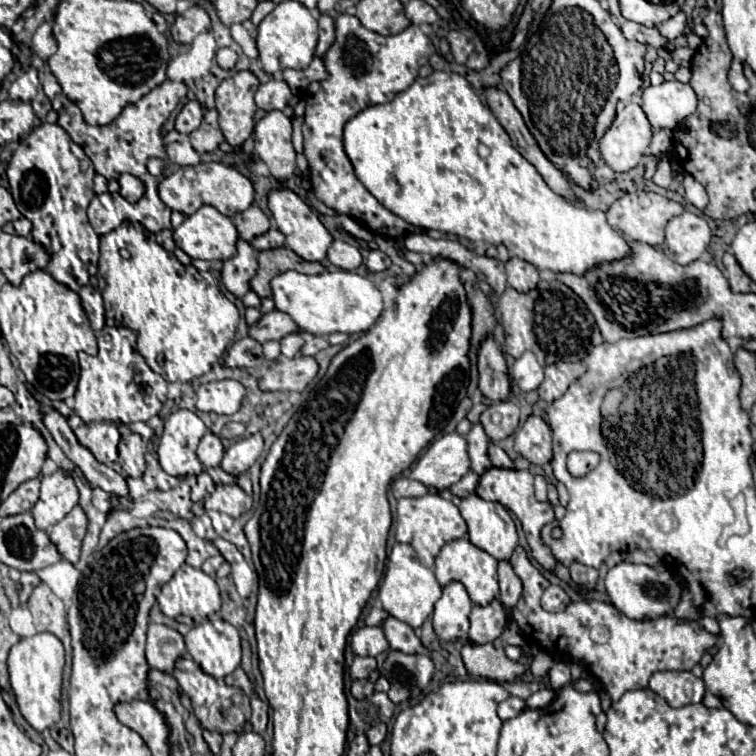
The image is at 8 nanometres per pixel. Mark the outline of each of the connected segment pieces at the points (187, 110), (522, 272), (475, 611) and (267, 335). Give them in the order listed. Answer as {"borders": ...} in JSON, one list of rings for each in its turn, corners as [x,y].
{"borders":[[[[190,100],[188,104],[184,104],[184,108],[176,116],[176,130],[182,132],[182,134],[194,132],[200,126],[202,116],[204,116],[204,110],[202,110],[200,102]]],[[[512,256],[504,266],[506,266],[508,284],[510,284],[514,290],[518,290],[518,292],[528,292],[532,286],[538,284],[538,270],[536,270],[532,264],[528,264],[528,262]]],[[[498,600],[488,606],[474,606],[470,614],[468,642],[494,642],[506,628],[506,612]]],[[[272,310],[262,316],[262,320],[250,328],[250,336],[258,342],[268,342],[268,340],[282,340],[288,334],[302,334],[302,330],[288,318],[288,314],[280,310]]]]}

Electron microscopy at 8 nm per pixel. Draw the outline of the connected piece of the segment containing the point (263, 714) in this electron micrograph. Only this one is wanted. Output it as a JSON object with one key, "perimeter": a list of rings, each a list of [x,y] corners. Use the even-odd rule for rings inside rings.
{"perimeter":[[[252,696],[252,718],[250,718],[254,732],[262,734],[268,724],[268,704],[262,702],[258,696]]]}

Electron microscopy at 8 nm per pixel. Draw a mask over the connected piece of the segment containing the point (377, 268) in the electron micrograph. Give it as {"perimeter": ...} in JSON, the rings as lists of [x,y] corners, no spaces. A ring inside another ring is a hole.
{"perimeter":[[[372,250],[370,256],[366,258],[366,266],[368,266],[370,272],[384,272],[384,270],[388,270],[392,266],[392,262],[390,262],[390,258],[384,252]]]}

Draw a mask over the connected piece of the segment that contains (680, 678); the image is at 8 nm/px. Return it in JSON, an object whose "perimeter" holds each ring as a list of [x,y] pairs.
{"perimeter":[[[654,672],[650,690],[662,696],[672,708],[698,704],[706,692],[702,678],[696,678],[692,672]]]}

